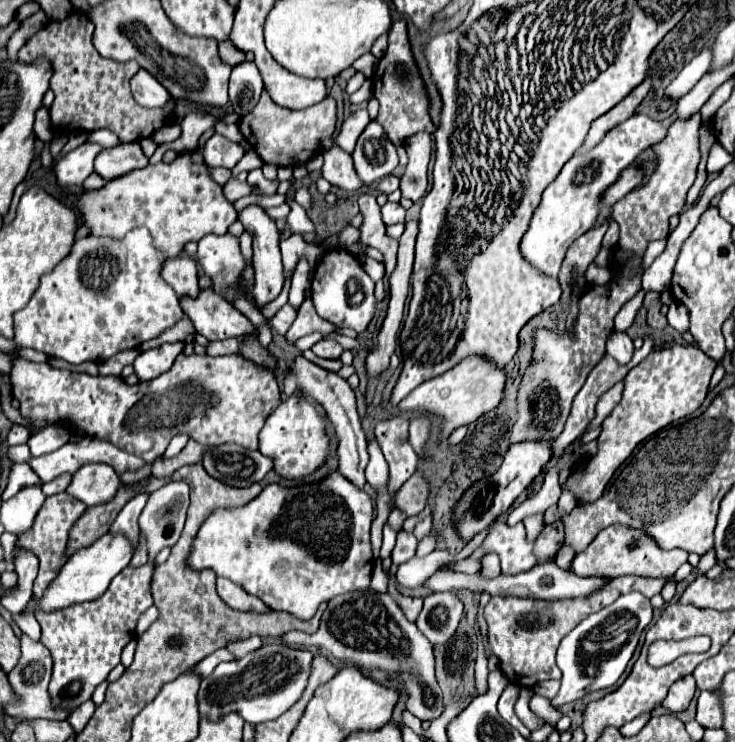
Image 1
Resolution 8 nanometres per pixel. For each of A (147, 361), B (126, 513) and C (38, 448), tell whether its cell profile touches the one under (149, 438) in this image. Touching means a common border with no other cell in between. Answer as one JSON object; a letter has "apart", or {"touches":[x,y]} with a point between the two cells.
{"A":{"touches":[164,371]},"B":"apart","C":{"touches":[43,428]}}

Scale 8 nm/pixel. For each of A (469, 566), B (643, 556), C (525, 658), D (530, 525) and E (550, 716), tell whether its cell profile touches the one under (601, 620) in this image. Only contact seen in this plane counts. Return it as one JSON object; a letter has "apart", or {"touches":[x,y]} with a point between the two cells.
{"A":"apart","B":"apart","C":{"touches":[586,617]},"D":"apart","E":{"touches":[553,705]}}

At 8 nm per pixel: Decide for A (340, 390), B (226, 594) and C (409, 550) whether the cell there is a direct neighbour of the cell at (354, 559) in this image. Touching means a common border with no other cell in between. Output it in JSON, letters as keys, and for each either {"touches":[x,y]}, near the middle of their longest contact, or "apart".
{"A":{"touches":[349,479]},"B":{"touches":[246,591]},"C":"apart"}

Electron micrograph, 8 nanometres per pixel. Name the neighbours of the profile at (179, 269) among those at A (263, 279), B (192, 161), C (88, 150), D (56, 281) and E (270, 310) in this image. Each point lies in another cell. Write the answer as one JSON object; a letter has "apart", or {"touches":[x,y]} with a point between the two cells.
{"A":"apart","B":{"touches":[175,256]},"C":"apart","D":{"touches":[166,281]},"E":"apart"}

